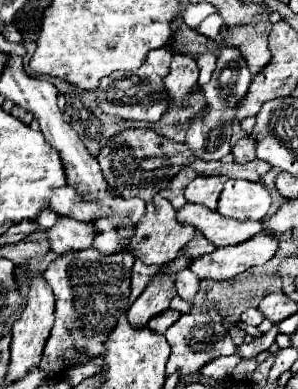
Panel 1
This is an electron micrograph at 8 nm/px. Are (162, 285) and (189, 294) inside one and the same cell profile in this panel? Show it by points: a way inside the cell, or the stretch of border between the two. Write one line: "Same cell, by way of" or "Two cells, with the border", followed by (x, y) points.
Two cells, with the border (176, 294), (177, 289), (174, 285), (174, 277), (181, 270), (190, 267)

